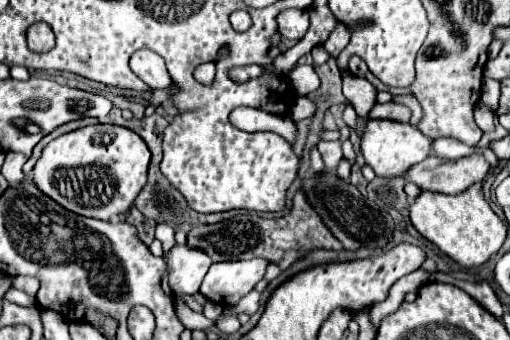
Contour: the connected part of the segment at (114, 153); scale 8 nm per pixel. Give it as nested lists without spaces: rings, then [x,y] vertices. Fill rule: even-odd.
[[[106,123],[86,125],[52,139],[44,147],[32,179],[42,193],[62,203],[68,211],[94,219],[110,219],[126,213],[146,185],[150,155],[144,139],[126,127]]]

